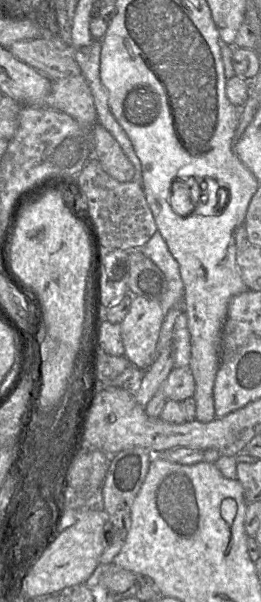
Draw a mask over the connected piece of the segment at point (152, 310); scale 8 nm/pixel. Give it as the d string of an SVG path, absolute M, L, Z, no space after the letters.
M133 296L130 309L120 323L124 356L131 365L140 370L152 365L165 315L160 302Z

